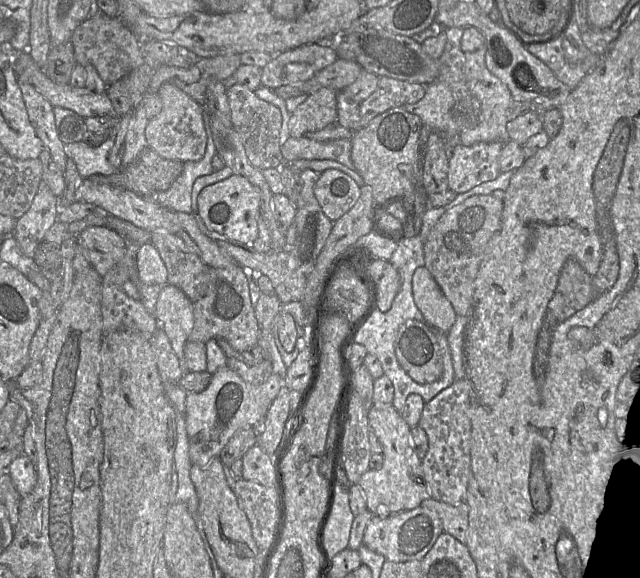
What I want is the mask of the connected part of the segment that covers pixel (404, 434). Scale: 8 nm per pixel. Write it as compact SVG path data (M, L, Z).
M393 405L372 406L368 410L368 423L382 446L384 461L379 469L369 469L360 478L366 506L374 515L388 517L394 513L412 510L422 501L432 498L412 440L411 427Z

